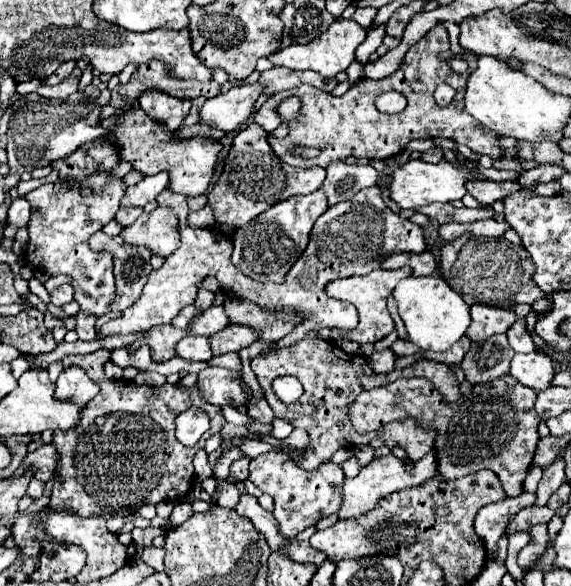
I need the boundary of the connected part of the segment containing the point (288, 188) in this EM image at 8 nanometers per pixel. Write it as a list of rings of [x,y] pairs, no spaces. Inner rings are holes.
[[[258,123],[248,125],[234,137],[232,149],[226,159],[228,165],[224,167],[214,189],[208,193],[208,203],[214,207],[214,219],[218,227],[234,225],[236,229],[240,229],[242,225],[250,223],[256,215],[266,211],[270,205],[294,195],[308,195],[320,189],[322,181],[326,179],[326,171],[322,167],[302,169],[278,161],[278,157],[274,157],[274,151],[266,141],[264,129]]]

